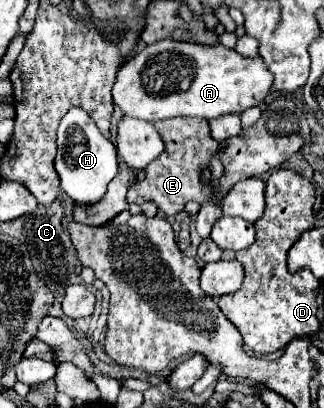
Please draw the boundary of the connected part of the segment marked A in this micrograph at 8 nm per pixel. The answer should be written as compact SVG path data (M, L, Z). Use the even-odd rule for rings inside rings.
M161 40L145 46L129 58L117 72L113 100L123 114L147 122L197 116L217 118L223 114L241 114L243 110L263 102L271 92L273 76L263 64L263 58L239 56L223 44L203 46L191 42Z

